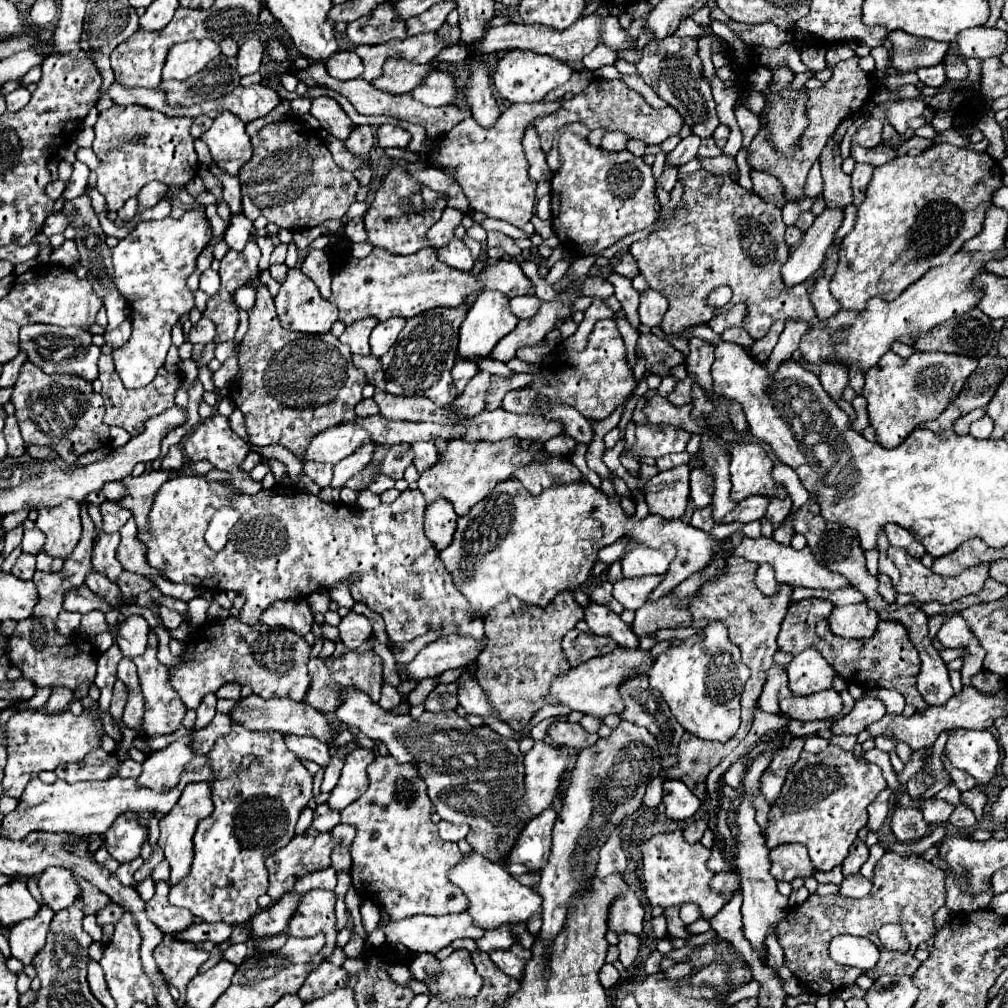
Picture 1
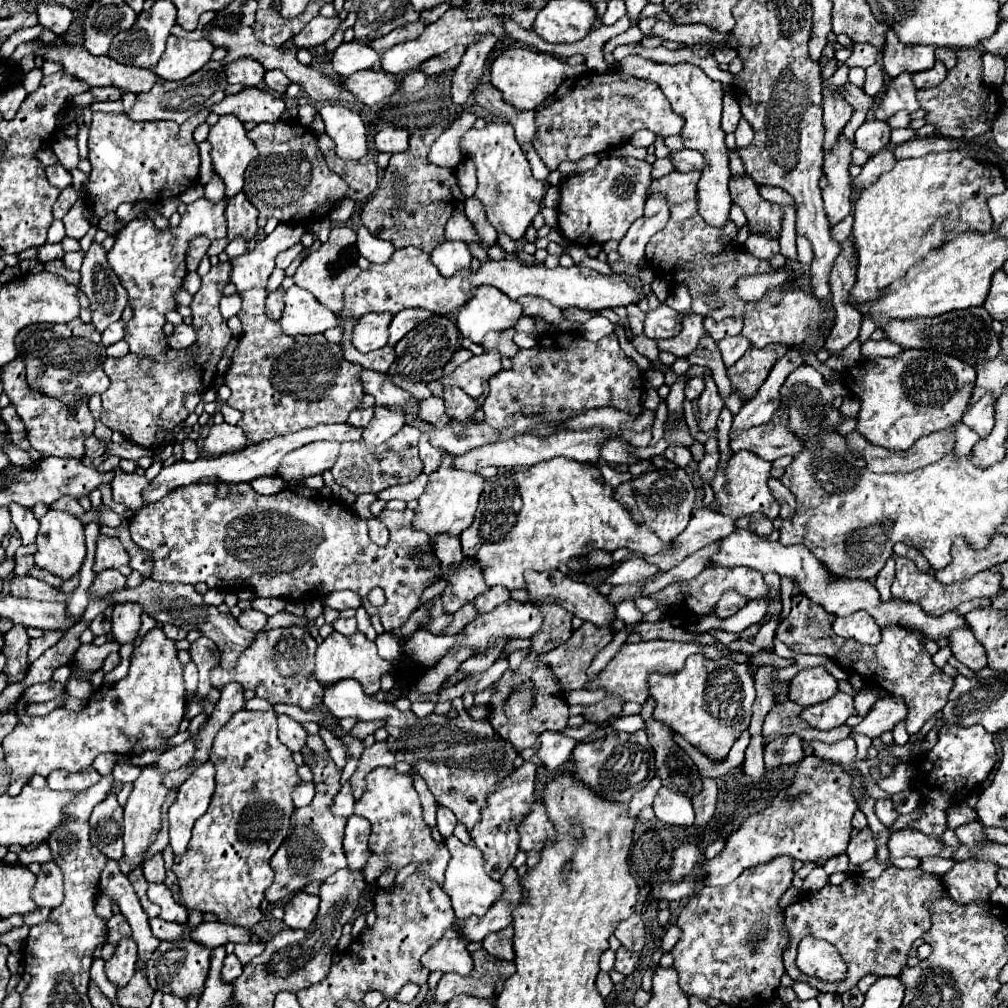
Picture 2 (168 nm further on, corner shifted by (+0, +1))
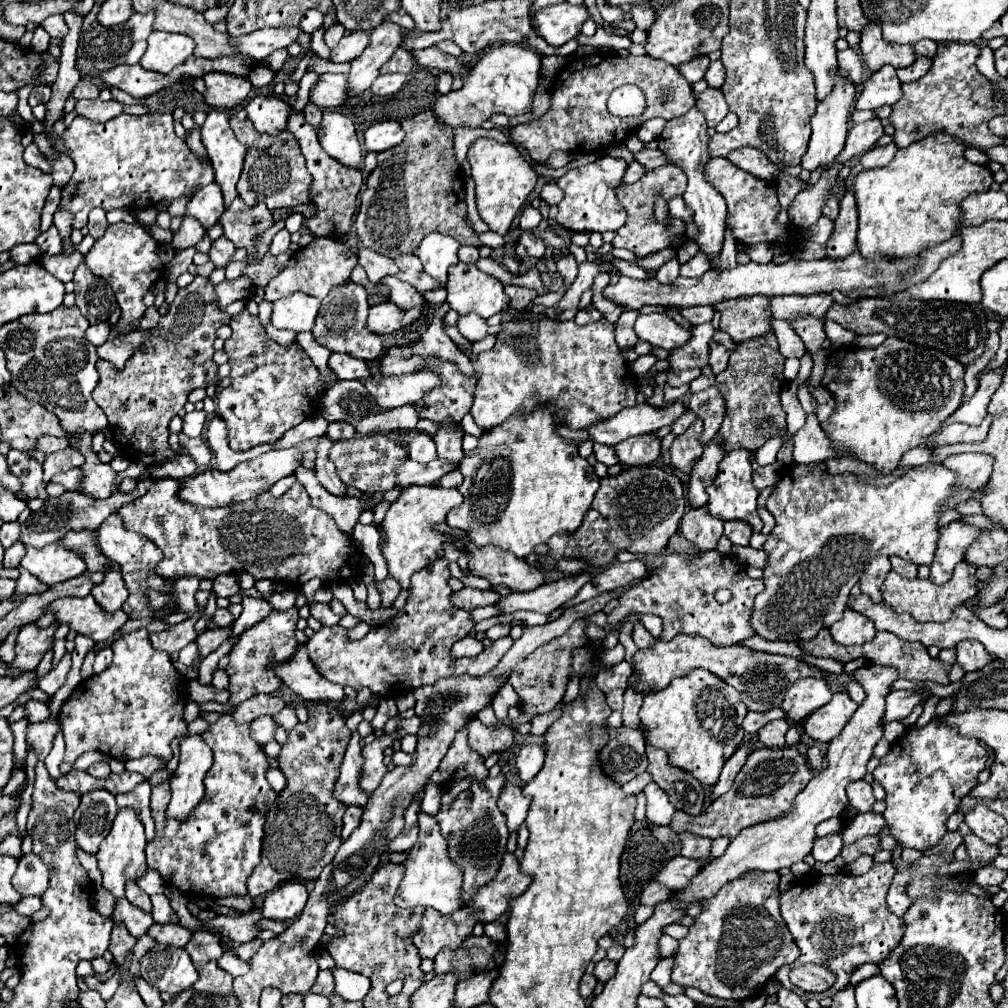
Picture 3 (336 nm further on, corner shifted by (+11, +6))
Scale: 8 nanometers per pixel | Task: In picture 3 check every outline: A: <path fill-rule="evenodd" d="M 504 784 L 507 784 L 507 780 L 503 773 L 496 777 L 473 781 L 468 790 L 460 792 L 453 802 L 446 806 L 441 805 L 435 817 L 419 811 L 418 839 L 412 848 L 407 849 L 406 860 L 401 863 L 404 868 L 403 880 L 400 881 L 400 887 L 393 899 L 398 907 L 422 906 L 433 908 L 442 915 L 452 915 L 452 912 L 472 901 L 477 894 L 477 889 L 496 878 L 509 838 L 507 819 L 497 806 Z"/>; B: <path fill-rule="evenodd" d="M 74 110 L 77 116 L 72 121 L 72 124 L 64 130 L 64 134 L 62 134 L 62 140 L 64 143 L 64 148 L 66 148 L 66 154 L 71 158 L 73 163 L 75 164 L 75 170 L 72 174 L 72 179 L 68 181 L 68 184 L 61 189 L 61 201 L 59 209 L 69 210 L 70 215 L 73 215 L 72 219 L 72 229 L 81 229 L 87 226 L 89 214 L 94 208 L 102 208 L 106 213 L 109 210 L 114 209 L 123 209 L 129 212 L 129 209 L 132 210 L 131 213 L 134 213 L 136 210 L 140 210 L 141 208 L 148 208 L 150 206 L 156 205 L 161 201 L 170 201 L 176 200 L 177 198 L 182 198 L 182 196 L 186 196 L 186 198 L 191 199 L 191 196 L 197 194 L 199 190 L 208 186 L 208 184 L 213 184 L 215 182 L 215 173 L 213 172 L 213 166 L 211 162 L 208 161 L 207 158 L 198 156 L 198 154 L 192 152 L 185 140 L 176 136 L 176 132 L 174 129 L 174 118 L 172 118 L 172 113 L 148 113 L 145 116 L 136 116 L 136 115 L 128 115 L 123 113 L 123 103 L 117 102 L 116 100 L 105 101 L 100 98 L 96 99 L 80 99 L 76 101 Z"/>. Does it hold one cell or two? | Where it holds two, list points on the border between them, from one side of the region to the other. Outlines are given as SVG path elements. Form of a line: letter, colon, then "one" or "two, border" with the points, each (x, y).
A: two, border (435, 817), (439, 832), (446, 842), (447, 854), (461, 872), (460, 900), (462, 904)
B: two, border (123, 113), (119, 113), (103, 122), (93, 121), (81, 115), (77, 116)

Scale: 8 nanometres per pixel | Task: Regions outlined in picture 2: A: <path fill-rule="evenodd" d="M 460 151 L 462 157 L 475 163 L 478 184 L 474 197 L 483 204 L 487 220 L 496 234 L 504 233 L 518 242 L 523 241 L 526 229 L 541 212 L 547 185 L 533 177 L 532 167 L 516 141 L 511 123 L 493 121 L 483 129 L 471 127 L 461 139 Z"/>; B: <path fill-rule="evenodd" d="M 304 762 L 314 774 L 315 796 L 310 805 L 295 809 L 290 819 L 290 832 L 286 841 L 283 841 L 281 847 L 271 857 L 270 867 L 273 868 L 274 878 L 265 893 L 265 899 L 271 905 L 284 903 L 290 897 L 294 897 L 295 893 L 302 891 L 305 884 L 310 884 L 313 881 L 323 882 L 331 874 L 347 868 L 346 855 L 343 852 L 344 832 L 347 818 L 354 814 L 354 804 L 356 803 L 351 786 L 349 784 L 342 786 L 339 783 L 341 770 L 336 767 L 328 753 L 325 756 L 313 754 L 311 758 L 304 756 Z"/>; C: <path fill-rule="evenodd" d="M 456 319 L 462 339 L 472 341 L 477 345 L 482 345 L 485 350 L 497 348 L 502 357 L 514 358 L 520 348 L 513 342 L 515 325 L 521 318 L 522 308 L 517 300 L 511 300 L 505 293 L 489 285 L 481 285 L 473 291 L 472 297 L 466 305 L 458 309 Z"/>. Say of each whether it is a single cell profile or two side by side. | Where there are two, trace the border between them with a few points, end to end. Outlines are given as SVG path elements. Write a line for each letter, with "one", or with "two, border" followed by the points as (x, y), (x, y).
A: one
B: two, border (342, 786), (332, 798), (329, 810), (335, 816), (346, 818)
C: two, border (513, 329), (508, 328), (500, 332), (490, 331), (482, 340), (482, 344)

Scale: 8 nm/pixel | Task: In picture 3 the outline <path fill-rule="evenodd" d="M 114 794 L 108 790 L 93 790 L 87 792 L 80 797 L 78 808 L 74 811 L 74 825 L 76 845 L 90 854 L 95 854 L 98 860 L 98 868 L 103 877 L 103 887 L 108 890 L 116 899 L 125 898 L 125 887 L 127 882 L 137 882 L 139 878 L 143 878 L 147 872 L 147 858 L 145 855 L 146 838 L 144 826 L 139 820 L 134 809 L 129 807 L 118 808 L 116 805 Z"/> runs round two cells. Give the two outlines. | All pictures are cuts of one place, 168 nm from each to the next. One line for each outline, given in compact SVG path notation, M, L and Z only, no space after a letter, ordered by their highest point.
M104 789L93 790L81 795L79 806L74 811L73 816L74 825L76 826L75 841L79 848L90 854L98 852L98 847L102 840L108 836L113 826L113 820L115 820L115 816L119 812L116 803L114 794Z
M129 807L119 808L108 836L102 840L98 852L95 854L98 860L98 868L100 868L103 877L103 887L116 899L125 898L127 882L137 882L147 872L147 858L145 855L147 841L144 828L134 809L132 810Z

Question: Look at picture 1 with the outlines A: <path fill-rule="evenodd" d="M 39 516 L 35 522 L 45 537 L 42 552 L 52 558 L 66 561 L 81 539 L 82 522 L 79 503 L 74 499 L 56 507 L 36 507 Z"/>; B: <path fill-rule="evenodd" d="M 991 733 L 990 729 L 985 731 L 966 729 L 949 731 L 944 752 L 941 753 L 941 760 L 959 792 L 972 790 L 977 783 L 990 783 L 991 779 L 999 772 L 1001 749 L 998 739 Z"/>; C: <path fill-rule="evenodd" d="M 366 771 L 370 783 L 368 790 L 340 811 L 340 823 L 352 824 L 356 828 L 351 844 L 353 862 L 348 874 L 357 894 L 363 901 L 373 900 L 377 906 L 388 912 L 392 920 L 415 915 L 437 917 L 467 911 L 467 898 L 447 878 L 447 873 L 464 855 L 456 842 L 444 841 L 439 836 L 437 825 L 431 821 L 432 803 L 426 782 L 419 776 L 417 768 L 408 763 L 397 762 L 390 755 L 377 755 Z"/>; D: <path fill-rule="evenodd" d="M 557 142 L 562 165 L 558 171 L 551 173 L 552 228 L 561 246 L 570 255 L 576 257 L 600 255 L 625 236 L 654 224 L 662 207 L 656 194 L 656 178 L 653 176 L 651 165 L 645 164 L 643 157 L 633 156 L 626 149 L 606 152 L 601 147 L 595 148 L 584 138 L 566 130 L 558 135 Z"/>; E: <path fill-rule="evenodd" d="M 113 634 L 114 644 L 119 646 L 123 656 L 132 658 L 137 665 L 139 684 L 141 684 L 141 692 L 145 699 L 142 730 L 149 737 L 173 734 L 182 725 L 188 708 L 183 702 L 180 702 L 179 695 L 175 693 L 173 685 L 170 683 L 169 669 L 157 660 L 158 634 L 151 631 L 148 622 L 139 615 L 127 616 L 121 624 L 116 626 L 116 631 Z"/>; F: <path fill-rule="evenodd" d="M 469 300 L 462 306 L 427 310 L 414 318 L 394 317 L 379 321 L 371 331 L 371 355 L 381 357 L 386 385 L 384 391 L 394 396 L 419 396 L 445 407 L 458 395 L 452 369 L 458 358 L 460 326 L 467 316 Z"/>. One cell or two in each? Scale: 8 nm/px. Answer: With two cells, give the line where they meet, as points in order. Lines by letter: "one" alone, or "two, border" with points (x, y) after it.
A: one
B: two, border (944, 750), (944, 755), (952, 765), (966, 771), (977, 782)
C: one
D: one
E: two, border (150, 630), (144, 650), (132, 658)
F: two, border (407, 319), (395, 342), (384, 354), (379, 356)

